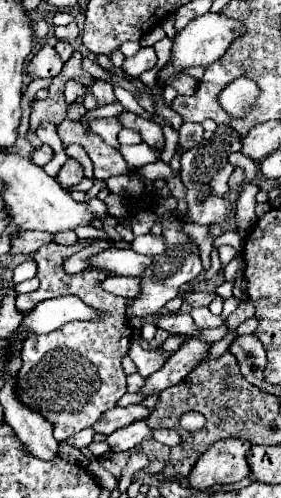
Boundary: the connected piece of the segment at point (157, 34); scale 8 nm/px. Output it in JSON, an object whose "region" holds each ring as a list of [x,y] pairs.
{"region":[[[155,27],[155,29],[151,29],[141,41],[139,41],[139,45],[141,47],[153,47],[157,41],[161,41],[165,37],[165,31],[161,29],[161,27]]]}

